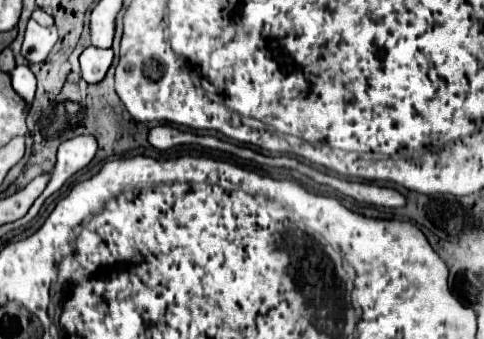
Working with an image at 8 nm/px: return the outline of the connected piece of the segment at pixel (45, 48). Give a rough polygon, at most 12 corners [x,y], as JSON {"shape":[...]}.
{"shape":[[29,19],[21,55],[45,61],[57,41],[57,29]]}

